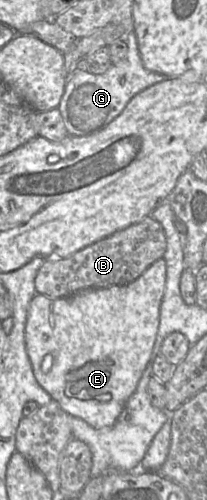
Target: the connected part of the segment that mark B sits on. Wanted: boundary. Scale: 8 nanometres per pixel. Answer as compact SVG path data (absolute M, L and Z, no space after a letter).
M150 215L68 257L46 258L35 278L36 292L47 297L59 298L85 289L127 284L133 282L152 263L162 258L165 251L164 229Z

